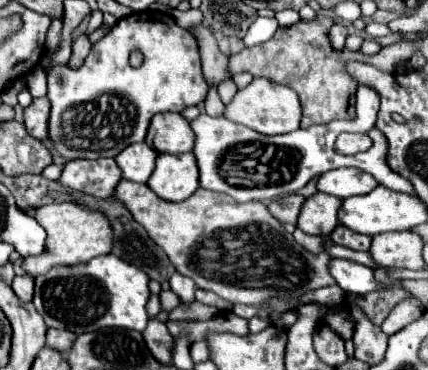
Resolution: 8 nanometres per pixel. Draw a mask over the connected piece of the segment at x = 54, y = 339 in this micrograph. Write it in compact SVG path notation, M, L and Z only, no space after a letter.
M57 328L47 330L47 346L55 348L55 350L59 350L63 354L67 354L71 350L75 338L77 336L73 332L69 332L69 330L57 330Z

